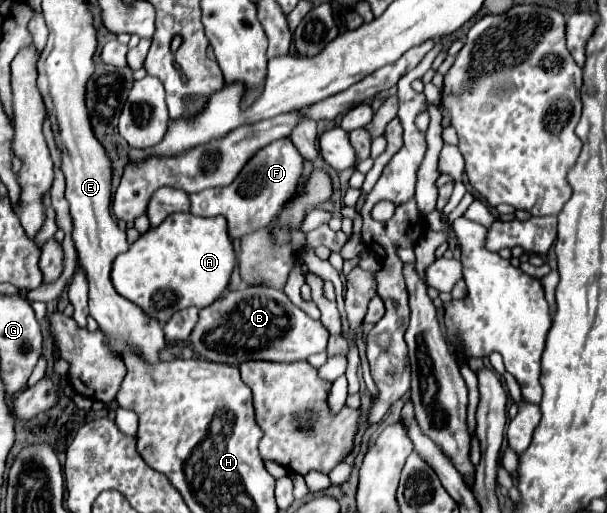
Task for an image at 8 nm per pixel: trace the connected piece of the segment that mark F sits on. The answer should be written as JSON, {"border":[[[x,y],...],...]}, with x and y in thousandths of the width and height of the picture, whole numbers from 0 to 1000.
{"border":[[[460,269],[414,304],[407,324],[390,339],[381,363],[344,366],[315,378],[315,417],[329,423],[371,421],[381,464],[400,464],[404,456],[443,441],[460,409],[489,378],[493,351],[499,343],[499,308],[476,269]]]}

